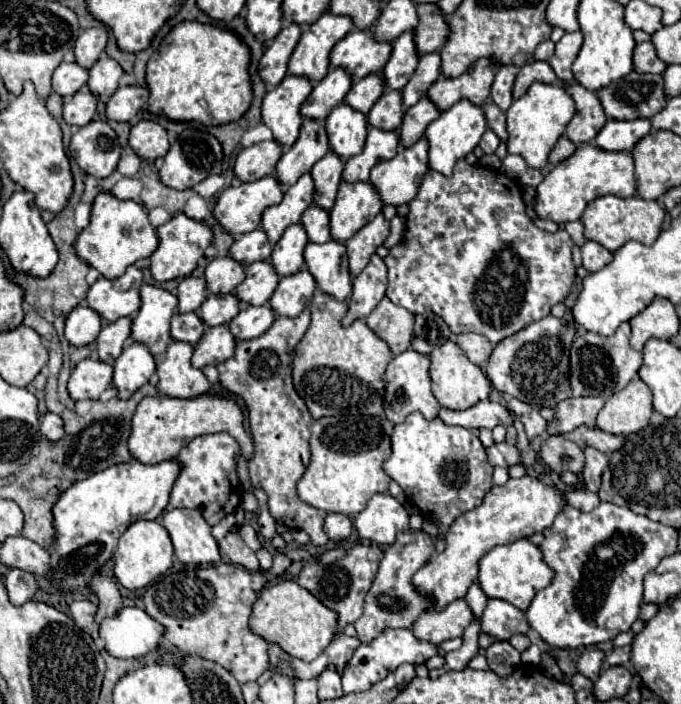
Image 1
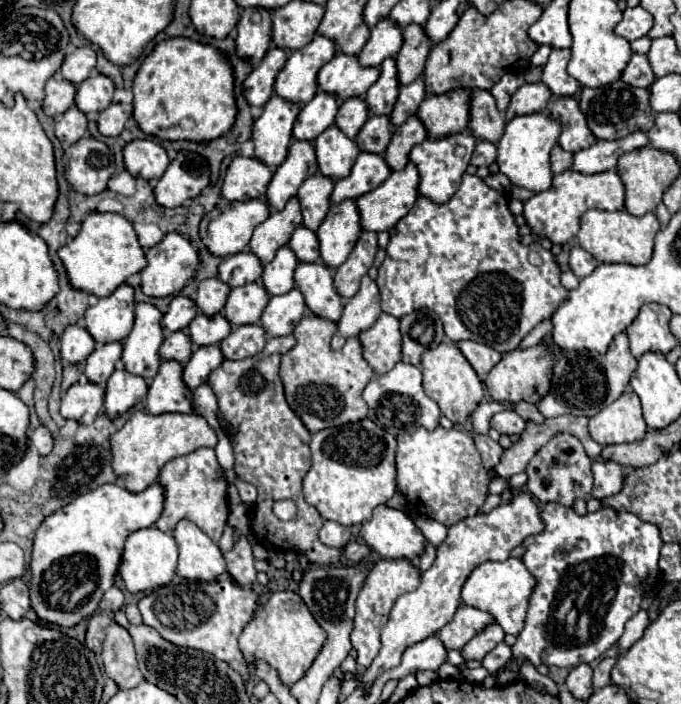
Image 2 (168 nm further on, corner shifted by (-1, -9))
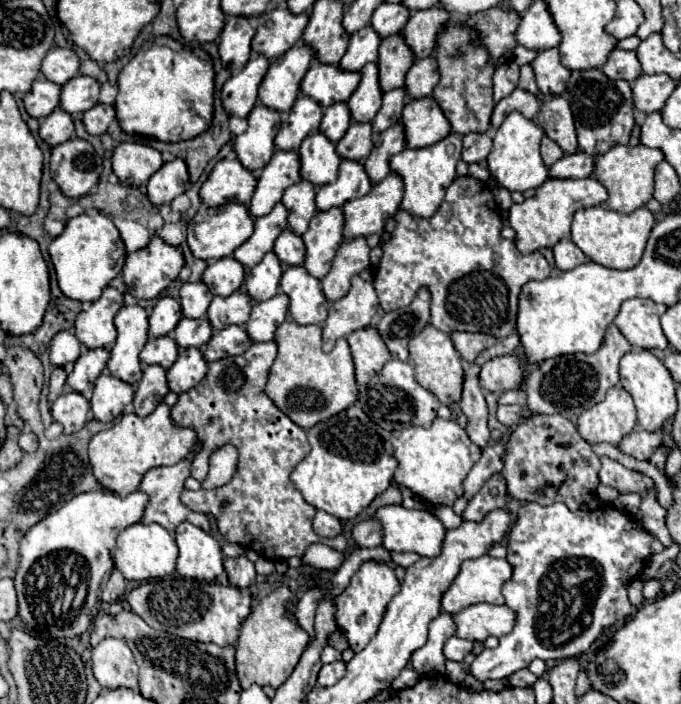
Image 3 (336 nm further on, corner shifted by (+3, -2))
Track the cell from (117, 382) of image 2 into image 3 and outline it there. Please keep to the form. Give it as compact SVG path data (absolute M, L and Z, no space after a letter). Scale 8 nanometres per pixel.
M106 372L94 384L90 408L96 420L110 422L116 416L120 416L132 400L134 400L132 384L124 384L124 380L116 380L112 374Z

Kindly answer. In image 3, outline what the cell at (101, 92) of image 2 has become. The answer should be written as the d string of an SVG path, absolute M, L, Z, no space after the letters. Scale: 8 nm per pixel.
M80 74L62 86L60 106L70 114L86 112L98 104L98 94L100 94L98 80L92 76Z

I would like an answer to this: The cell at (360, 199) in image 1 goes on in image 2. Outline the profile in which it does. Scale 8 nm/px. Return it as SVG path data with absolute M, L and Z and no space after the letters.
M346 199L344 203L330 205L324 223L316 231L322 263L330 269L340 267L356 245L360 233L360 215L354 201Z

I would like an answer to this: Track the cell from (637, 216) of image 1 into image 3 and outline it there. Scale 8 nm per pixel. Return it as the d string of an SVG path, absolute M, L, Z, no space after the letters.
M590 206L574 214L572 240L592 262L598 262L602 266L616 268L616 270L628 270L640 262L654 222L656 220L646 206L634 210L632 214L620 214L606 206Z

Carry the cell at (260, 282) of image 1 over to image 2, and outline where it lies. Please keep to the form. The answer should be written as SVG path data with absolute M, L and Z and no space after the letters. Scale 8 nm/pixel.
M250 283L248 287L236 287L230 291L222 315L230 325L258 323L260 315L268 303L268 293L260 283Z

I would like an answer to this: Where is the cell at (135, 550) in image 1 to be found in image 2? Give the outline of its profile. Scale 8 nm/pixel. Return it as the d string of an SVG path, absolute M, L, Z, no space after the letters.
M146 527L128 535L118 573L124 579L126 589L130 593L138 593L160 585L168 585L176 575L176 563L178 563L178 547L174 537L168 533L162 533L156 527Z

